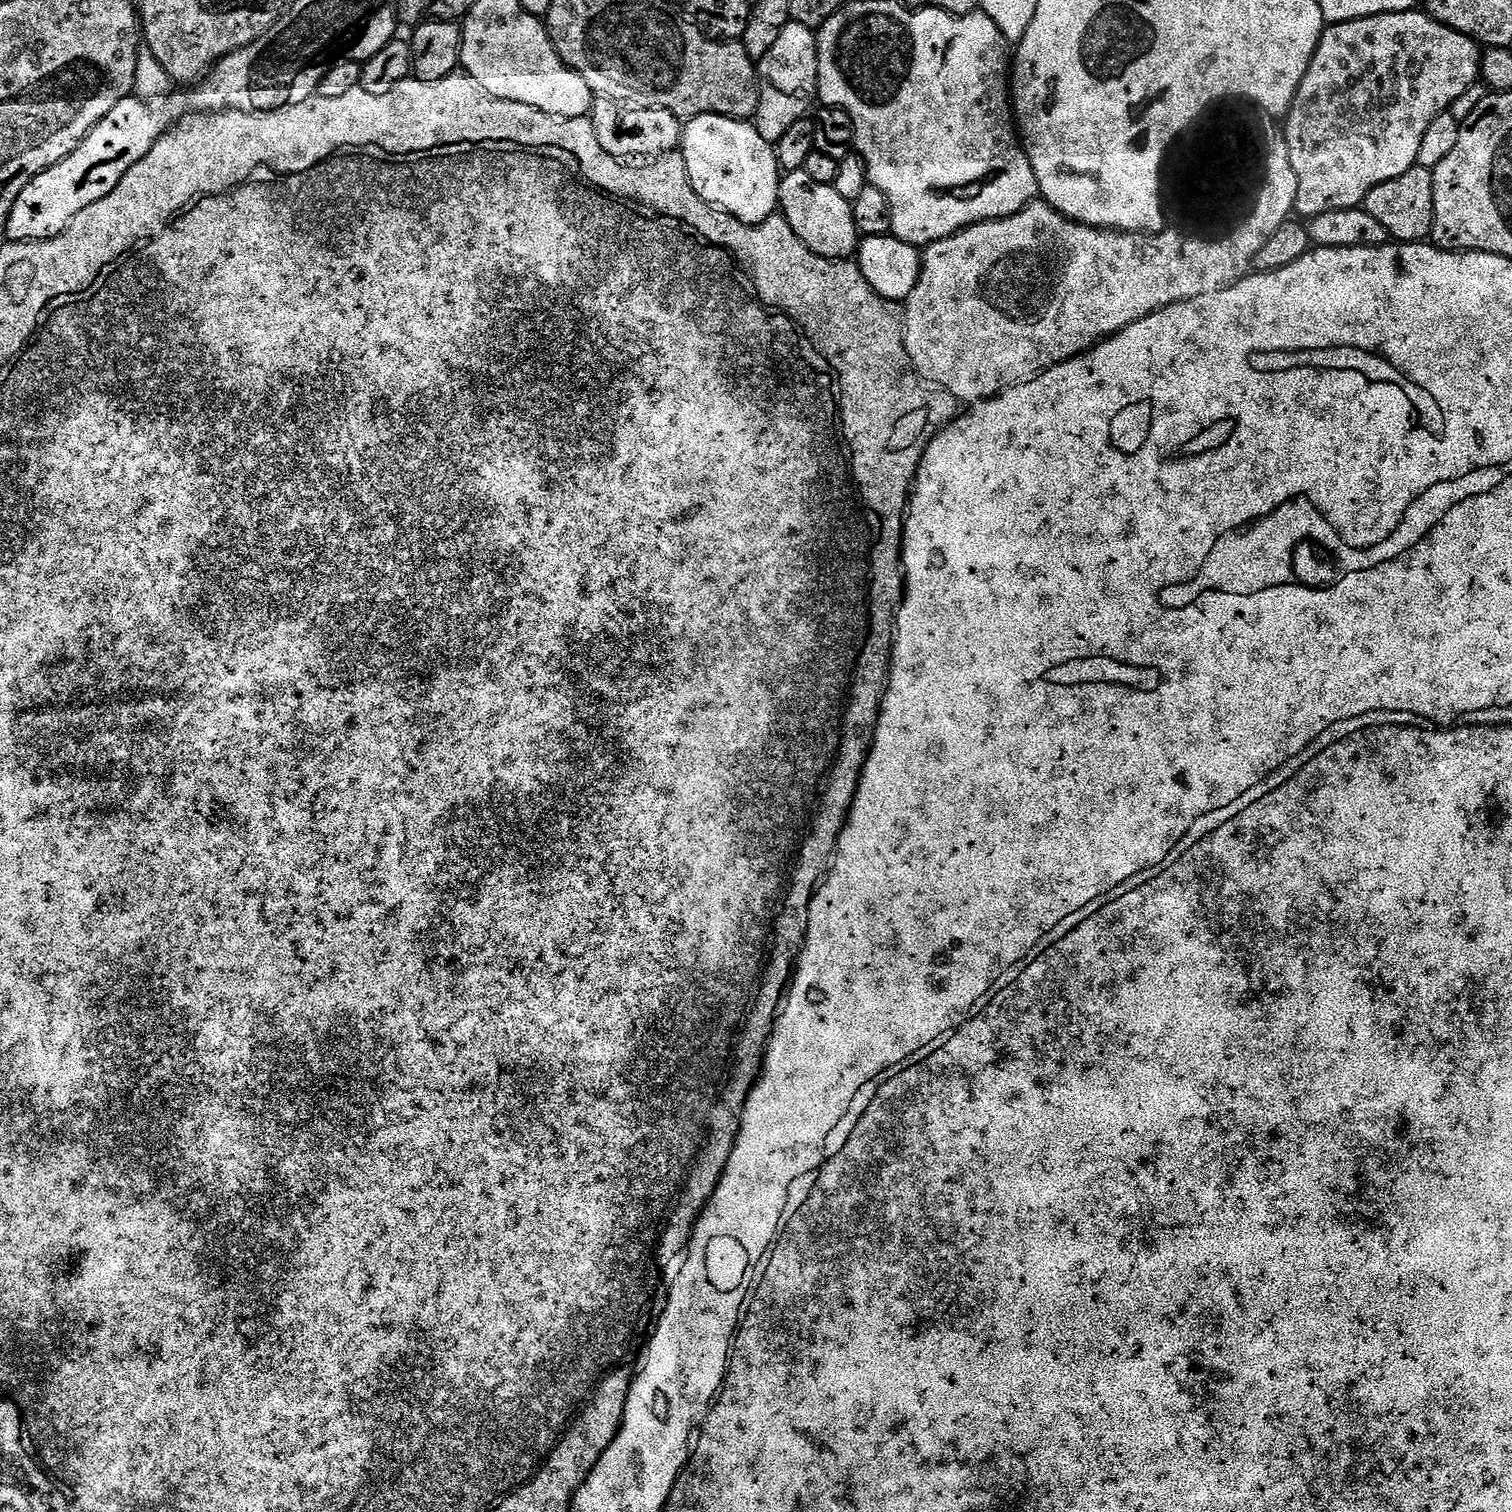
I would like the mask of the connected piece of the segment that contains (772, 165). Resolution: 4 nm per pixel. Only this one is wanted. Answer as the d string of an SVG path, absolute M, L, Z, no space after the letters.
M702 114L683 125L679 151L684 153L690 186L694 186L698 198L707 204L719 208L721 212L729 212L744 224L760 224L766 218L777 215L782 179L780 163L774 145L758 134L755 123L718 114Z

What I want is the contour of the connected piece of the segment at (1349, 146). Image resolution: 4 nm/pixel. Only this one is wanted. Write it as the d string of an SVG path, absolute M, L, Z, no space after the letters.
M1424 10L1382 14L1325 27L1282 124L1290 166L1298 174L1295 215L1316 216L1306 224L1315 247L1377 248L1389 243L1386 226L1370 218L1368 212L1344 211L1359 209L1374 186L1382 186L1382 182L1390 182L1390 178L1417 167L1422 134L1426 134L1434 118L1449 111L1453 102L1481 79L1481 59L1481 45L1466 34L1439 24Z

